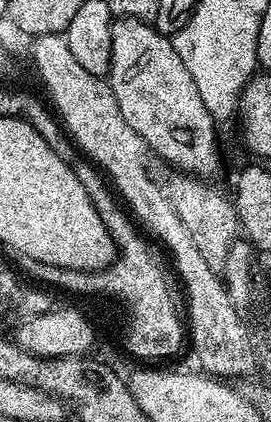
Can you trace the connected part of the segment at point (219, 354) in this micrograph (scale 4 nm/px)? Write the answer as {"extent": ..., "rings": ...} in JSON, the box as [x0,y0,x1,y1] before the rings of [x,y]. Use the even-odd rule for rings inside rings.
{"extent":[30,33,255,379],"rings":[[[50,33],[34,38],[30,44],[31,61],[51,96],[50,104],[64,130],[76,146],[102,170],[122,204],[129,210],[130,216],[138,224],[140,221],[144,225],[142,228],[162,246],[173,266],[178,284],[179,281],[183,284],[183,293],[187,296],[185,317],[189,322],[189,345],[195,348],[195,357],[200,365],[198,368],[216,379],[249,376],[255,369],[255,345],[243,322],[244,314],[231,302],[222,276],[211,269],[209,263],[205,263],[201,251],[197,251],[185,223],[181,223],[177,211],[173,211],[173,203],[167,197],[166,188],[151,178],[147,170],[148,147],[141,135],[137,135],[137,131],[133,131],[133,127],[121,119],[121,107],[117,107],[117,99],[110,84],[104,78],[85,71],[73,59],[66,36]]]}

